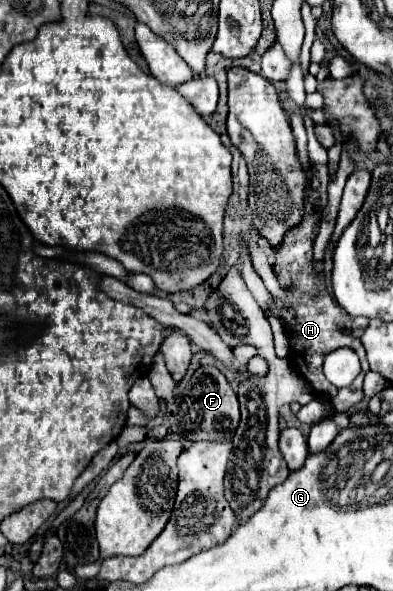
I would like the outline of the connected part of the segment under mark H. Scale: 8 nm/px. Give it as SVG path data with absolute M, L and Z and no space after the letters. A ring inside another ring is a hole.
M306 185L306 195L304 195L304 217L302 221L292 227L284 237L284 243L280 243L280 247L274 249L276 255L276 263L272 265L272 271L282 287L282 291L286 293L288 305L282 299L272 297L268 311L282 323L284 333L290 341L290 353L288 359L292 361L292 365L296 367L296 371L312 385L314 393L322 399L328 401L338 413L346 413L352 405L362 401L362 379L368 373L368 361L366 361L366 353L364 347L360 343L358 337L352 335L352 317L330 297L326 285L324 285L324 273L314 275L314 241L318 235L318 213L314 203L310 201L310 187ZM338 325L342 325L346 331L338 331ZM338 347L352 347L360 361L362 361L362 373L354 379L352 385L338 389L334 387L322 373L322 361L324 355L338 349Z

